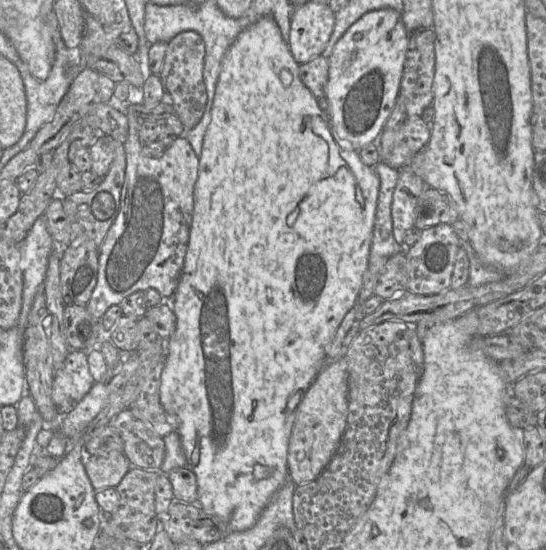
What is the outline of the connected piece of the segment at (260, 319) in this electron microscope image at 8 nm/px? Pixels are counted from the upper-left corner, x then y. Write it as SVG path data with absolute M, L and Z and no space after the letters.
M265 16L242 31L235 42L231 45L222 61L221 71L216 85L215 96L211 109L211 122L205 133L201 156L199 157L199 172L195 186L195 204L182 273L172 298L170 300L165 300L170 302L173 312L176 315L176 329L172 337L166 341L166 360L161 373L160 386L161 404L172 426L180 435L183 451L187 458L187 465L196 475L198 485L197 503L206 513L216 516L218 519L220 519L228 531L240 532L248 530L254 526L276 491L287 480L289 480L287 455L294 413L304 392L325 366L326 350L330 345L339 325L341 324L345 315L356 303L362 285L363 275L367 270L369 263L379 188L380 181L374 169L365 165L361 161L358 151L354 149L352 144L348 140L345 140L338 135L335 127L326 119L325 115L320 110L317 98L301 81L299 76L299 64L293 58L288 44L282 38L280 29L275 21L270 16Z

